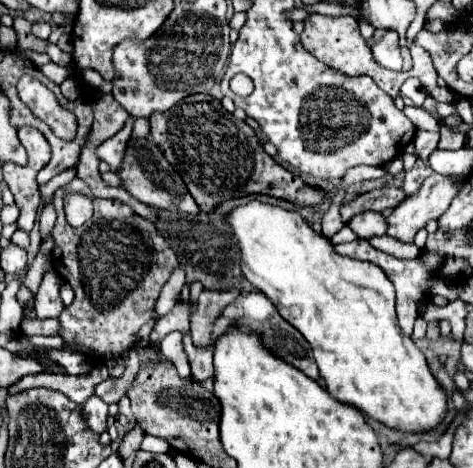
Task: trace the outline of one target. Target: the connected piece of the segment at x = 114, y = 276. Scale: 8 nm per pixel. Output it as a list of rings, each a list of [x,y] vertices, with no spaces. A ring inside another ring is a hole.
[[[78,178],[70,180],[66,186],[62,186],[54,192],[54,208],[56,208],[58,218],[56,218],[56,226],[54,226],[54,232],[52,232],[54,250],[52,250],[50,258],[52,258],[54,270],[76,292],[74,302],[70,306],[66,306],[62,310],[62,314],[58,316],[58,320],[60,320],[58,334],[70,344],[78,344],[78,346],[86,346],[86,348],[96,350],[96,360],[94,362],[106,362],[112,356],[120,356],[126,350],[130,350],[132,340],[138,334],[140,326],[146,324],[152,318],[152,308],[158,300],[160,288],[170,278],[174,266],[178,264],[178,258],[176,258],[174,250],[170,250],[170,246],[166,246],[166,240],[162,238],[162,234],[158,234],[158,228],[152,222],[134,214],[134,210],[120,200],[94,198],[94,216],[84,226],[72,228],[64,218],[62,196],[64,196],[66,190],[90,196],[90,188],[86,186],[86,182],[82,182]]]

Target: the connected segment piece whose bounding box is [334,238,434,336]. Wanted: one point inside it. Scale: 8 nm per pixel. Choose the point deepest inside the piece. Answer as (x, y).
(411, 280)

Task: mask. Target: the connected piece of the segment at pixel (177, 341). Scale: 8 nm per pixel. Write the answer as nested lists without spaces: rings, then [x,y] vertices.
[[[170,332],[166,334],[166,338],[160,342],[160,352],[168,358],[168,362],[172,366],[176,366],[178,374],[182,378],[190,378],[190,364],[186,354],[182,352],[182,334],[180,332]]]

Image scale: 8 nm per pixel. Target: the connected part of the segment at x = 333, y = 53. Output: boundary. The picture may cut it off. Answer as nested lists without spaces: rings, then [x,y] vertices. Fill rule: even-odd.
[[[310,14],[310,18],[304,20],[304,32],[300,34],[300,38],[302,38],[302,46],[306,46],[306,50],[312,52],[326,66],[346,72],[348,76],[370,76],[388,96],[392,96],[392,98],[400,96],[400,86],[408,78],[408,72],[392,72],[392,70],[386,70],[380,64],[376,64],[366,40],[360,34],[358,22],[354,18],[350,18],[350,16],[334,18],[334,16]]]

